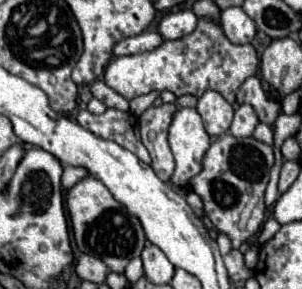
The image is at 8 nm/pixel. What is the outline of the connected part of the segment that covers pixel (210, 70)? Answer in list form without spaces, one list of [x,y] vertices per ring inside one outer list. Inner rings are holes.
[[[199,20],[197,30],[185,38],[179,40],[165,40],[159,48],[151,52],[131,54],[131,56],[117,56],[113,58],[105,68],[105,84],[125,96],[127,100],[133,100],[135,96],[149,94],[153,90],[163,92],[169,90],[177,98],[191,94],[191,96],[203,96],[207,90],[217,90],[223,94],[223,98],[229,104],[235,104],[235,94],[239,86],[255,76],[257,72],[257,52],[251,44],[237,46],[227,40],[221,26]]]

